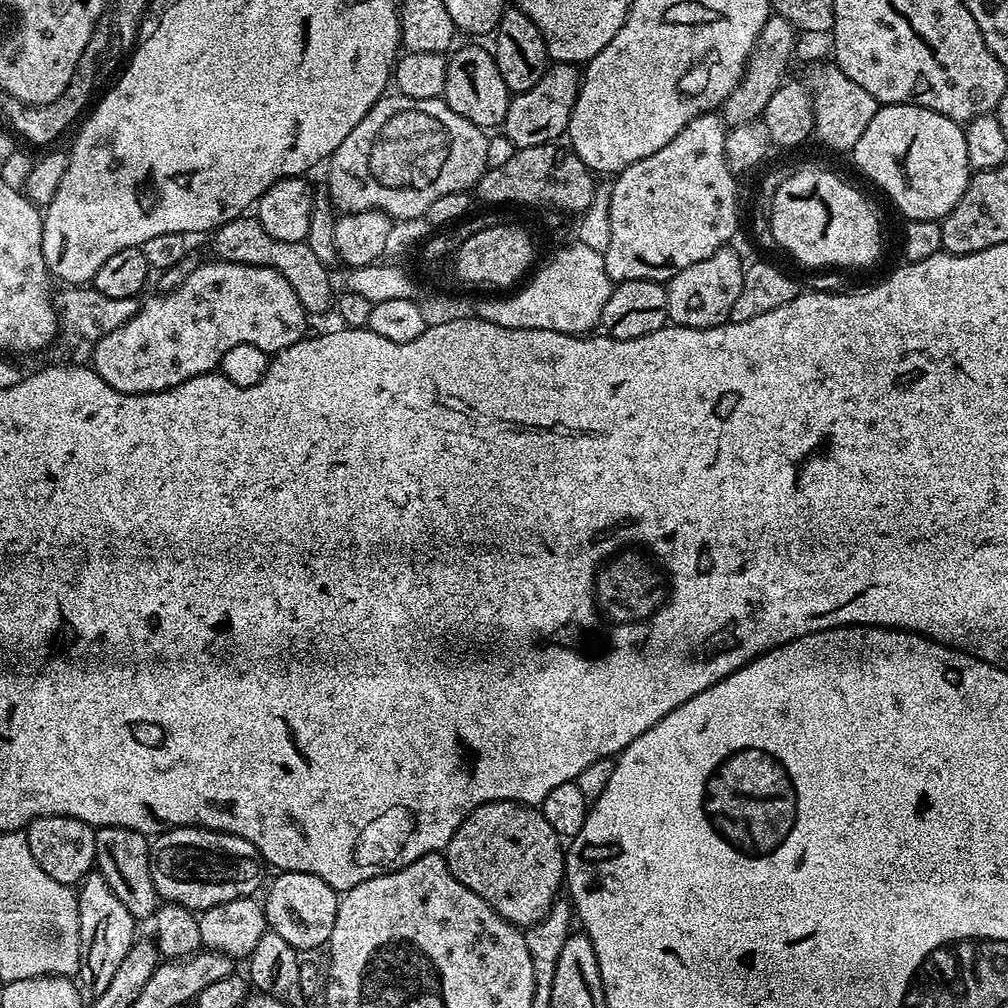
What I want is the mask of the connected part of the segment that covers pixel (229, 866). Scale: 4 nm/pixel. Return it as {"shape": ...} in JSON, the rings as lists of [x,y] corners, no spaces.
{"shape":[[[195,826],[168,828],[151,841],[150,847],[157,897],[191,908],[197,914],[222,902],[234,902],[234,898],[255,897],[266,871],[260,851],[246,838],[229,832],[211,832]]]}

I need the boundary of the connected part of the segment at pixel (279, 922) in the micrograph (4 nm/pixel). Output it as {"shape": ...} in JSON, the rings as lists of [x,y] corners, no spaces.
{"shape":[[[280,872],[277,877],[268,888],[268,897],[262,900],[268,928],[282,934],[282,938],[298,950],[323,949],[334,930],[338,893],[314,874]]]}

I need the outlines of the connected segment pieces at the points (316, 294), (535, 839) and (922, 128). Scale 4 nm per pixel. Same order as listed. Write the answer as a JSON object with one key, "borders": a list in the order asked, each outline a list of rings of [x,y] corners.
{"borders":[[[[245,214],[226,222],[221,228],[215,229],[211,233],[212,256],[217,260],[234,262],[235,264],[245,264],[246,266],[258,266],[259,268],[272,268],[286,282],[290,282],[294,294],[298,294],[298,302],[302,302],[305,313],[324,312],[333,307],[334,291],[332,292],[332,280],[330,269],[322,262],[318,262],[318,257],[314,255],[314,250],[310,250],[307,242],[278,242],[278,238],[270,238],[266,230],[255,218],[255,215]]],[[[495,800],[475,808],[462,826],[454,830],[454,838],[450,838],[446,849],[448,868],[454,878],[458,878],[462,886],[474,890],[478,898],[485,900],[497,914],[521,930],[527,930],[546,918],[550,906],[558,899],[559,892],[556,891],[566,880],[565,855],[561,837],[550,830],[550,822],[546,822],[541,812],[527,804],[515,804],[513,800]]],[[[917,104],[877,107],[870,126],[850,150],[850,157],[896,203],[908,220],[944,219],[962,198],[970,179],[964,128]]]]}

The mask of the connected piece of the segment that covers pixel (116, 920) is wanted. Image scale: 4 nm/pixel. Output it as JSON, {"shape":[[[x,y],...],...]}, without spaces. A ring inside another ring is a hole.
{"shape":[[[93,870],[84,877],[78,888],[80,901],[80,971],[78,980],[81,985],[88,984],[92,996],[101,996],[110,986],[122,958],[131,950],[138,939],[138,922],[118,902],[118,894],[110,890],[106,878]],[[84,983],[84,984],[83,984]]]}

